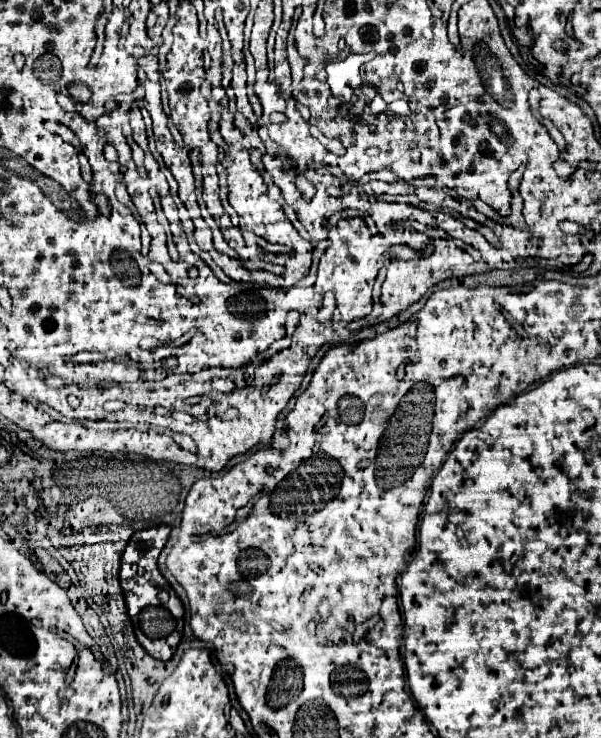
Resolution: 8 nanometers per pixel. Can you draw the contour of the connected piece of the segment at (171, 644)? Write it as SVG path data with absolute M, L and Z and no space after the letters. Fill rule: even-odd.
M179 627L165 637L147 637L147 633L143 633L145 639L141 639L139 643L145 647L145 651L151 657L155 657L159 661L169 661L175 653L177 645L179 645L179 635L177 633L179 633Z

